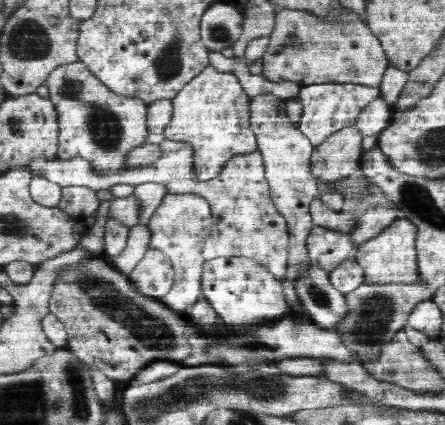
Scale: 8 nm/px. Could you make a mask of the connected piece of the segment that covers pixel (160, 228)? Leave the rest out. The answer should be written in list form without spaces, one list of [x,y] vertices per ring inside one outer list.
[[[166,193],[147,224],[151,232],[149,248],[163,252],[171,260],[175,272],[172,288],[160,301],[169,310],[184,317],[188,308],[202,296],[201,276],[206,261],[203,248],[210,236],[212,223],[213,216],[206,197],[198,193]]]

